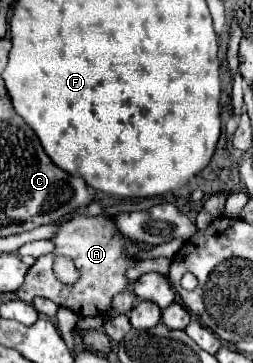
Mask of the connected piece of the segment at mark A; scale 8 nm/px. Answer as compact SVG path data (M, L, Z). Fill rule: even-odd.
M70 212L64 222L58 224L58 232L52 236L54 252L44 254L36 258L32 268L28 270L24 284L18 288L16 296L24 302L32 302L34 296L44 296L56 302L58 306L64 306L72 310L76 316L106 316L112 310L112 298L120 292L130 290L130 280L126 278L126 268L134 266L138 260L136 256L128 254L126 244L138 246L138 242L126 238L118 228L112 216L100 214L100 216L86 216L78 212ZM56 254L66 254L76 262L76 268L80 270L80 280L72 286L62 284L52 274L52 260Z

